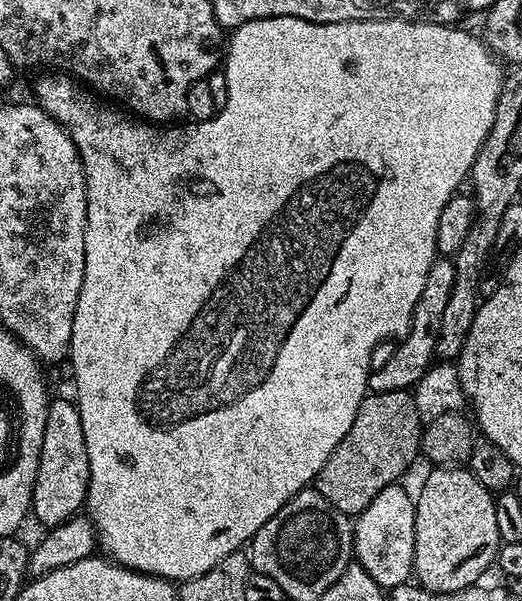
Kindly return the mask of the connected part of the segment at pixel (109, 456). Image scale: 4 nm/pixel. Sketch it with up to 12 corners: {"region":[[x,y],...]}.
{"region":[[250,20],[67,72],[87,517],[183,584],[321,477],[506,70]]}

